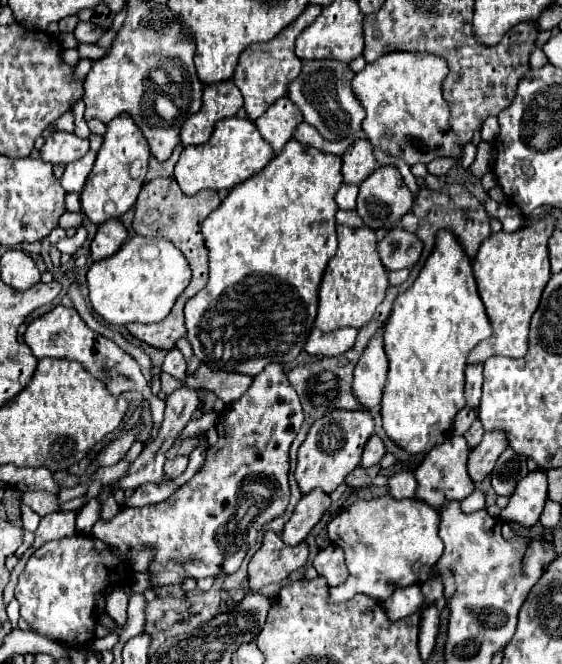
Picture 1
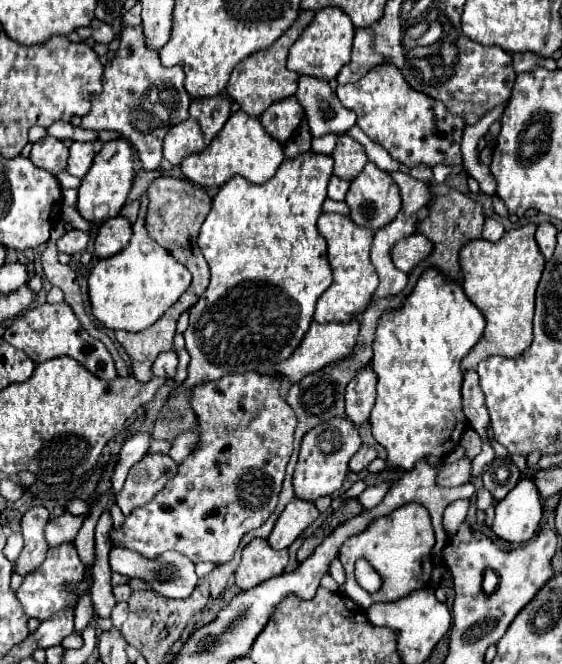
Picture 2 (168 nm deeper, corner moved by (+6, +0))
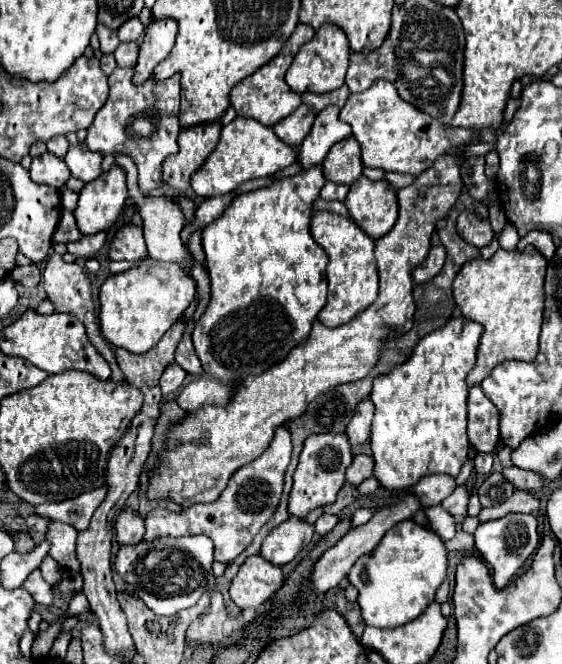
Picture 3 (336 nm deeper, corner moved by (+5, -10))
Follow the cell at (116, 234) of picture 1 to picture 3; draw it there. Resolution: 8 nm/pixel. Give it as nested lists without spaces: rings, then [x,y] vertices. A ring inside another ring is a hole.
[[[127,224],[123,226],[109,248],[109,258],[111,260],[129,260],[129,262],[139,262],[147,256],[145,248],[145,238],[143,238],[143,228]]]

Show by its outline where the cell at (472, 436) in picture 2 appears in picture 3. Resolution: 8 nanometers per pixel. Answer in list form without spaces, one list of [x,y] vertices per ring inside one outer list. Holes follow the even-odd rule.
[[[475,454],[473,456],[473,462],[475,462],[475,470],[479,474],[491,474],[491,466],[493,466],[493,456],[491,454]]]

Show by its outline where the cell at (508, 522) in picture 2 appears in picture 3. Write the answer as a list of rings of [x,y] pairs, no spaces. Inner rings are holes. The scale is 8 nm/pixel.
[[[509,514],[501,520],[491,520],[479,524],[475,530],[475,548],[483,562],[491,568],[491,578],[495,588],[505,588],[513,574],[523,566],[523,562],[533,554],[539,544],[537,536],[537,520],[533,514]]]

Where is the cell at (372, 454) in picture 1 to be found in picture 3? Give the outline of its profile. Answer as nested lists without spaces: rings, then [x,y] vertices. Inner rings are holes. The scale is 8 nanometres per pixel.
[[[357,454],[353,458],[353,464],[347,468],[347,482],[353,486],[359,486],[363,480],[373,476],[373,460],[365,454]]]

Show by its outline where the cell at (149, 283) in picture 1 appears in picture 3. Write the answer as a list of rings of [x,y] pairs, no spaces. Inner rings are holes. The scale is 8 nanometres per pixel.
[[[149,256],[139,266],[109,276],[99,292],[99,324],[105,340],[133,354],[145,354],[183,316],[197,292],[191,276],[179,264],[155,262]]]

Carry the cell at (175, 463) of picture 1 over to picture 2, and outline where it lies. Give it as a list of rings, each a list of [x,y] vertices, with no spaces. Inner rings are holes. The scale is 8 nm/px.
[[[146,454],[136,462],[126,478],[122,492],[116,496],[116,504],[128,516],[134,508],[148,504],[164,486],[176,476],[178,464],[168,454]]]

